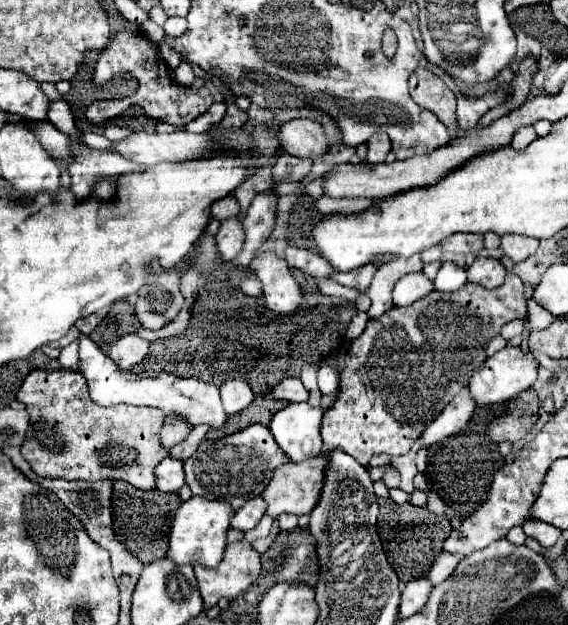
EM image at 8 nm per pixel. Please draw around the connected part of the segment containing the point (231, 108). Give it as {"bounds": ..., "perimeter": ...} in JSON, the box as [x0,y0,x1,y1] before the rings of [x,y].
{"bounds":[219,91,247,129],"perimeter":[[[227,91],[225,95],[225,103],[227,103],[227,113],[223,117],[223,121],[219,123],[219,129],[237,129],[245,123],[247,119],[247,113],[241,111],[237,105],[235,105],[235,95]]]}

